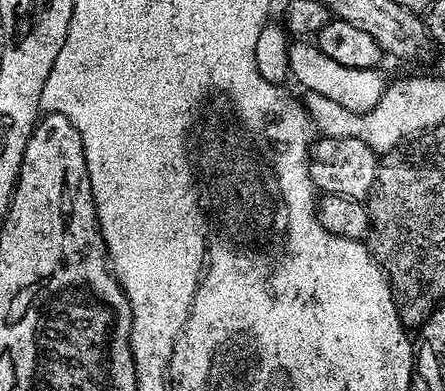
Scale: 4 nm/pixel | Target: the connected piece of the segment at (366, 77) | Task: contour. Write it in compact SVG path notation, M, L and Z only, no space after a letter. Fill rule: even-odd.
M297 39L289 47L289 72L292 80L302 85L302 90L327 95L339 107L347 107L347 111L366 113L379 103L387 84L387 77L381 74L380 68L356 69L343 67L343 63L335 63L335 59L323 55L323 51L309 39ZM297 41L297 42L296 42Z

